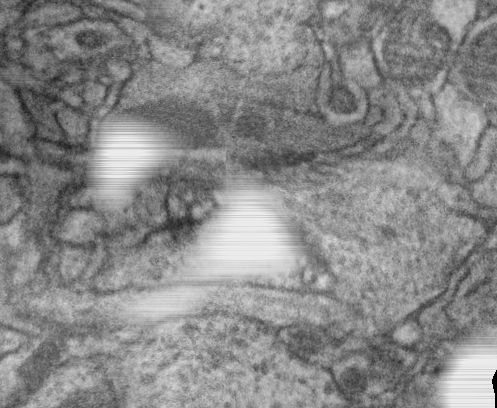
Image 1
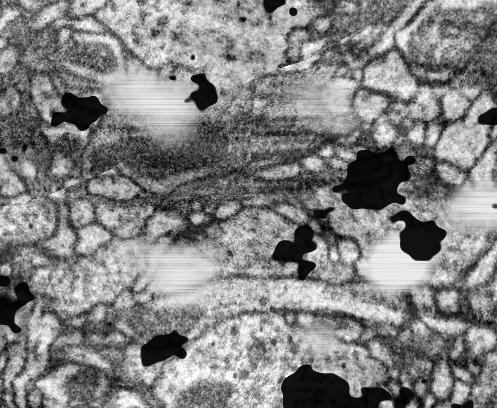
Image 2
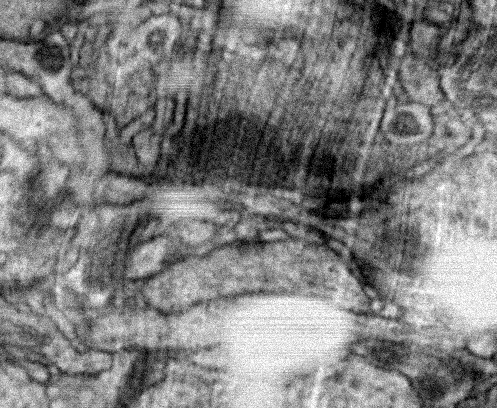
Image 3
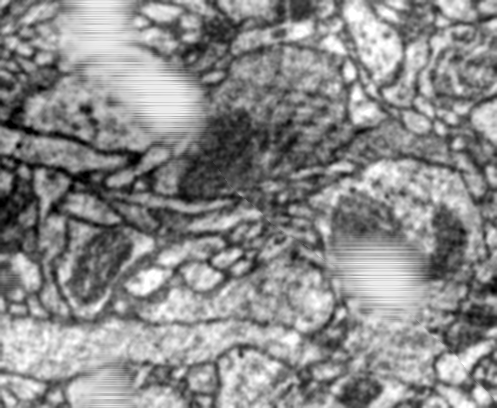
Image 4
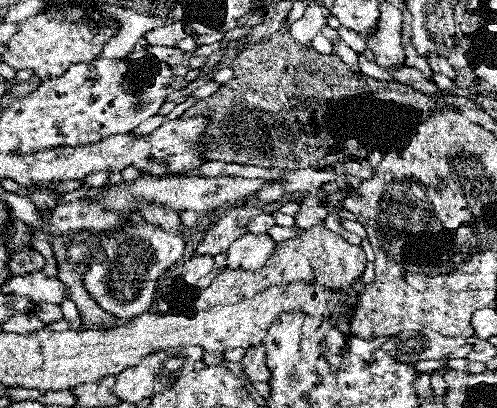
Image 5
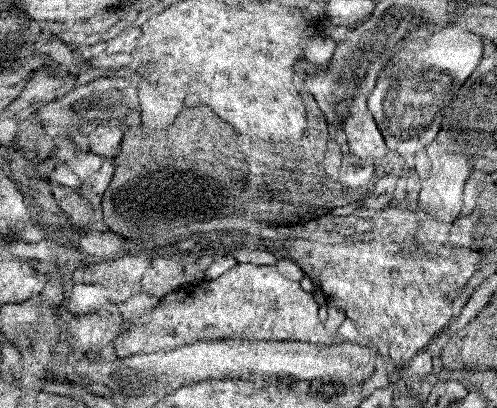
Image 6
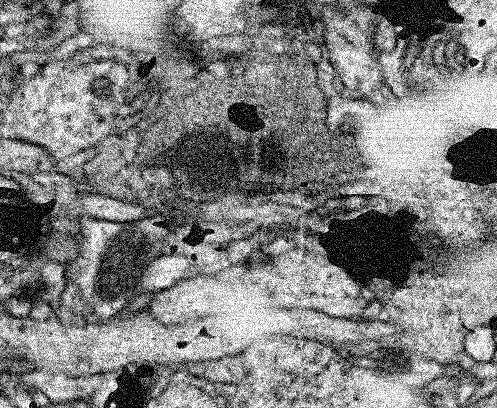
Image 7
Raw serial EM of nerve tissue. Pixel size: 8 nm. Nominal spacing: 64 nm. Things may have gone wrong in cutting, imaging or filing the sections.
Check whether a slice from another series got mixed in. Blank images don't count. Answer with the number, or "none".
none

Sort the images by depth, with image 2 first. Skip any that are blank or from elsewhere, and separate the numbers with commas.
2, 6, 1, 3, 7, 4, 5

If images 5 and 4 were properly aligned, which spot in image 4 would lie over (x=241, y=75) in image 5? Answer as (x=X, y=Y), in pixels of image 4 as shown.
(x=243, y=74)

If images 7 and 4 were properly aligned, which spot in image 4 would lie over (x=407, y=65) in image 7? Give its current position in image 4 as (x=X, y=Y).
(x=434, y=79)

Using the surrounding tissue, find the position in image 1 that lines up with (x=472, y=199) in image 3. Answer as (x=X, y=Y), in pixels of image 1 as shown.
(x=407, y=174)

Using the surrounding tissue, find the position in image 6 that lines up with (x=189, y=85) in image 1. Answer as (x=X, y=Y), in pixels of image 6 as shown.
(x=183, y=139)

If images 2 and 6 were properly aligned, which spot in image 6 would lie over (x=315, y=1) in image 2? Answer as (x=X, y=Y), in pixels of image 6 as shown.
(x=313, y=26)

